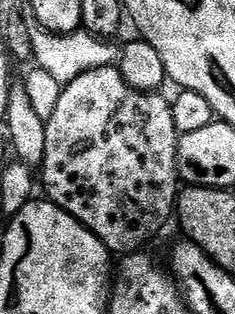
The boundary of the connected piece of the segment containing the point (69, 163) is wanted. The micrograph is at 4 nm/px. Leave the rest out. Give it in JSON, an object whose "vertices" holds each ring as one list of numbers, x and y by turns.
{"vertices":[[115,65,96,67,93,70,82,72,82,74,78,75,73,82,70,82,64,86,62,96,58,96,58,105,56,107,56,111,54,112,54,116,50,116,50,120,46,122,46,156,44,157,44,165,42,167,42,173,44,173,44,182,42,178,42,190,44,186,45,192,48,193,45,194,47,201,53,202,58,208,65,210,71,218,77,218,79,222,81,222,83,226,89,230,89,232,91,232,94,236,98,236,98,240,102,240,102,244,107,250,116,256,127,256,133,252,139,251,141,248,147,247,144,245,146,245,147,242,150,241,151,238,154,237,155,234,158,233,168,221,171,220,171,218,173,221,174,211,178,206,178,185,176,186,176,182,178,183,178,171,176,168,176,157,178,156,178,144,180,143,181,134,174,128,174,112,172,111,171,101,169,101,167,97,164,99,162,95,163,93,160,92,148,93,146,91,135,90,126,82,126,80,123,79,123,76,121,76,119,69,117,69]]}

